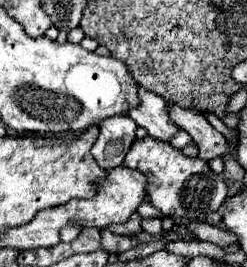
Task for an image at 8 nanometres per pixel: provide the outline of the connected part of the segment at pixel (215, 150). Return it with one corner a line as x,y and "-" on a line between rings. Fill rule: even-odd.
168,104
168,110
170,110
176,126
180,126
182,130
186,130
192,136
194,144
200,150
198,158
212,160
216,156
224,156
226,152
230,152
228,140
218,130
214,130
212,124
204,116
194,114
192,110
184,110
174,104

